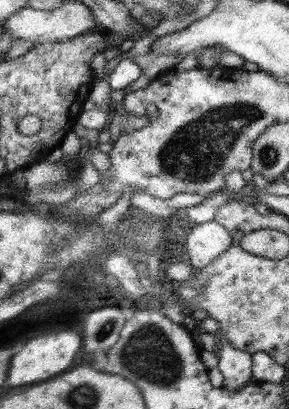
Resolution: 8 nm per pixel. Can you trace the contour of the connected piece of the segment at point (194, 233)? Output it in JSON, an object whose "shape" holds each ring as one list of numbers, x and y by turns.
{"shape":[[214,220,195,225,186,241,191,265,198,269,208,266,226,253,231,242,231,234]]}

